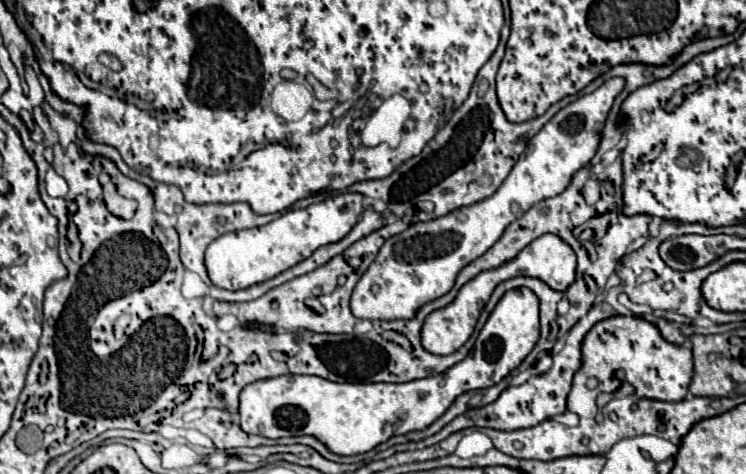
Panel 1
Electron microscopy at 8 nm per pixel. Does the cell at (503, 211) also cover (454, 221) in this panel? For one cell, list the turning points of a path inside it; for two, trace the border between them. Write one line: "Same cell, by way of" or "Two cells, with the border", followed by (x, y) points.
Same cell, by way of (477, 210), (473, 220)

